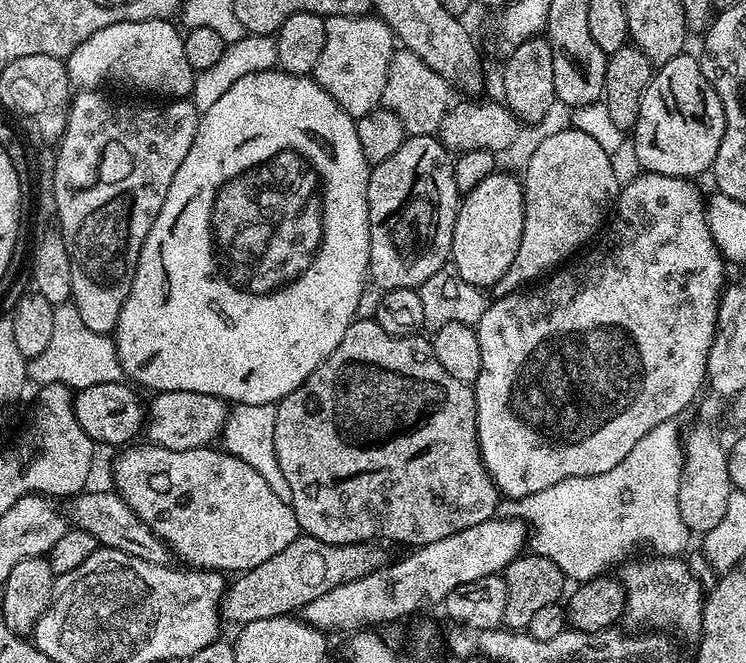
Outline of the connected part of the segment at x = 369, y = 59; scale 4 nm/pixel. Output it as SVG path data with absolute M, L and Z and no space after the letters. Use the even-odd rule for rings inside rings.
M375 14L367 16L330 16L325 19L326 46L322 58L318 58L314 78L353 118L370 114L381 107L386 88L391 58L398 49L398 41L392 35L392 27Z

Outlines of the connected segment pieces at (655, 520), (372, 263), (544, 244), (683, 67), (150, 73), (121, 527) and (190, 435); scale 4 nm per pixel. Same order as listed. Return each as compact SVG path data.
M667 420L666 422L661 422L659 426L654 426L654 430L650 430L650 434L646 434L643 438L638 438L638 442L634 445L634 450L630 450L630 454L626 454L626 458L622 458L622 462L618 462L618 466L613 466L611 470L606 470L606 474L567 476L562 482L554 482L554 486L546 486L546 490L538 490L538 494L530 494L521 500L508 500L506 504L506 508L508 506L507 515L525 521L530 529L531 551L542 558L550 558L550 562L554 562L554 566L558 566L558 570L562 570L565 577L572 582L593 580L596 576L605 575L611 569L608 568L611 564L617 563L616 565L619 565L622 561L635 555L637 553L635 551L640 544L643 544L644 547L648 548L647 551L655 555L677 557L685 553L690 533L686 524L682 522L682 514L679 513L678 509L678 486L681 485L681 470L684 465L682 428L680 432L678 425L679 423L676 420Z
M409 135L405 139L402 146L398 146L398 150L394 150L394 154L390 154L390 158L386 158L382 163L375 165L369 171L368 174L368 221L370 222L370 258L368 259L368 275L371 283L377 287L387 290L390 288L415 288L419 289L421 284L426 282L426 278L430 278L430 274L434 274L434 270L438 270L442 265L449 263L452 254L452 235L454 234L454 222L456 221L456 212L460 209L460 201L462 199L462 193L456 189L456 183L454 182L454 170L452 169L453 157L450 155L447 148L440 143L439 139L435 135L429 136L411 136Z
M577 126L567 127L561 132L550 133L545 140L538 141L532 157L528 160L528 165L524 168L524 176L522 175L524 186L522 242L518 242L518 254L514 254L514 262L510 262L510 270L506 270L506 274L502 274L502 278L498 278L498 282L490 289L493 297L509 296L511 292L521 291L529 282L539 281L545 274L571 261L581 251L579 248L596 231L597 233L601 231L605 223L604 211L607 208L609 211L616 203L622 184L621 181L616 181L616 168L612 165L613 157L604 149L603 144L592 138L590 134L583 132Z
M681 54L655 69L652 81L642 94L642 106L638 110L638 122L630 136L630 144L636 147L636 160L645 172L697 178L711 169L718 154L718 146L724 137L724 107L706 74L702 74L699 59L695 55Z
M147 20L146 22L122 22L114 26L106 26L106 30L98 30L78 50L66 57L68 78L73 85L84 90L96 90L103 80L113 80L116 84L125 84L128 88L137 88L140 92L149 92L160 98L191 97L192 87L196 81L190 62L186 62L186 50L181 29L175 28L172 20Z
M85 490L79 496L71 497L70 504L72 504L71 523L77 528L86 530L86 534L94 534L97 545L122 550L122 554L142 558L142 562L169 563L170 548L168 544L158 534L154 534L154 530L150 530L150 526L146 526L146 522L142 522L142 518L138 518L138 514L134 514L134 510L130 510L130 506L126 506L126 502L120 497L119 492Z
M190 390L158 392L146 408L146 440L166 450L194 450L207 448L224 431L228 421L229 405L217 396L198 394Z

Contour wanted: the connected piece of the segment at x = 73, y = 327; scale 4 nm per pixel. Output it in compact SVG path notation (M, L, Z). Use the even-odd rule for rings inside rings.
M71 302L55 305L50 343L42 354L38 354L38 358L27 361L27 366L28 380L36 386L65 384L67 388L79 390L86 386L98 386L102 382L121 382L125 379L113 337L90 330L90 326L82 322L82 314L78 314L76 305Z

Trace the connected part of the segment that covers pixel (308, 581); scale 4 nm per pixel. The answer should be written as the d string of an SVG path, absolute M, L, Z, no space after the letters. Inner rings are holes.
M301 534L294 542L290 542L290 546L286 546L286 550L274 554L274 558L266 558L262 566L239 573L233 579L236 581L233 584L231 581L225 587L223 619L235 626L243 626L250 622L262 622L262 618L299 613L305 604L314 602L314 598L322 598L322 594L334 590L334 586L360 580L384 567L386 557L379 546L376 542L331 544Z

